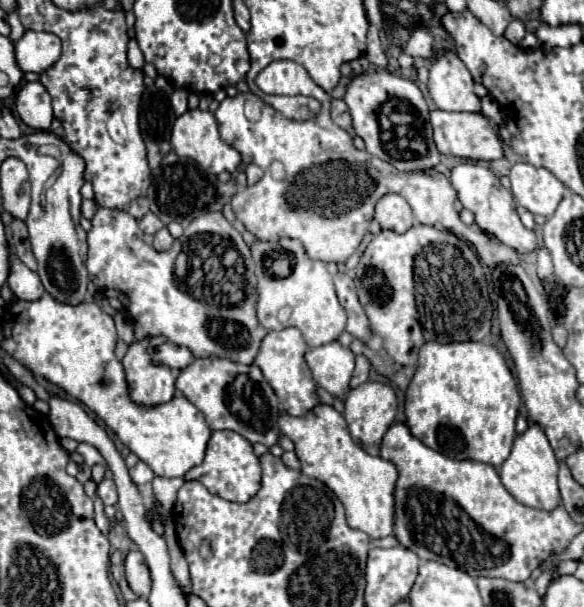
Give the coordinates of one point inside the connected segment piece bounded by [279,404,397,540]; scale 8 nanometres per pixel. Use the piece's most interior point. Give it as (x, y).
(364, 484)

